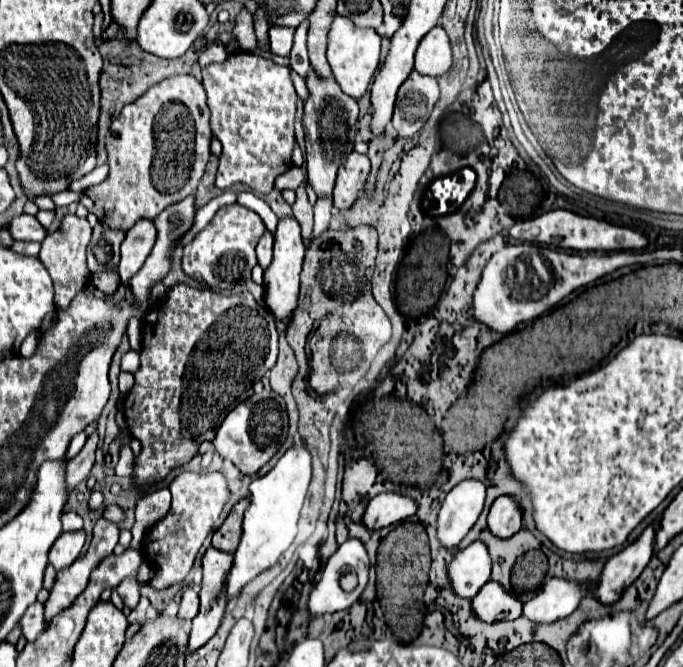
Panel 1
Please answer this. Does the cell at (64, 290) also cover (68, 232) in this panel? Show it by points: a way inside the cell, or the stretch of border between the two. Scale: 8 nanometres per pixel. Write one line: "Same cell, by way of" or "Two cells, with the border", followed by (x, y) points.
Same cell, by way of (79, 284), (67, 255)

